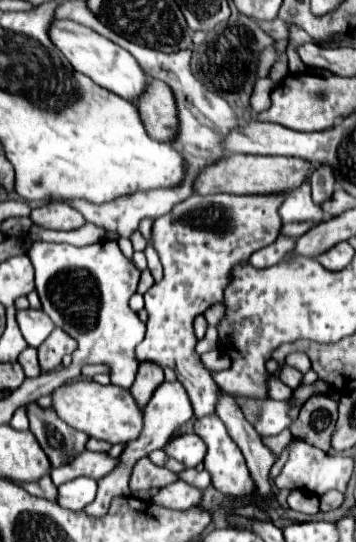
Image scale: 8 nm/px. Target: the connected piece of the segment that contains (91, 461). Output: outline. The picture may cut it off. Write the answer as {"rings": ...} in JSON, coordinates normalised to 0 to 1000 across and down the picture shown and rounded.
{"rings":[[[225,834],[213,845],[202,845],[191,856],[174,856],[163,863],[146,863],[140,882],[157,897],[208,886],[219,878],[253,878],[264,886],[292,882],[337,856],[337,845],[309,845],[298,834]]]}

